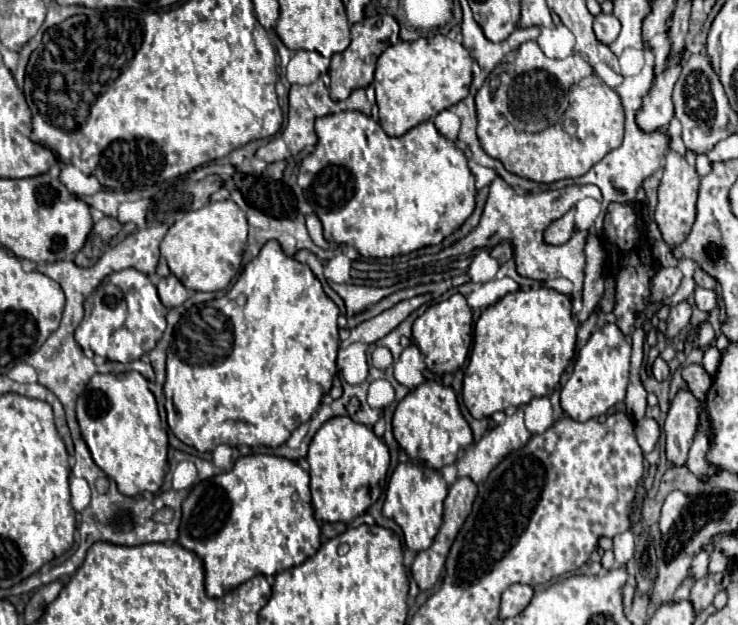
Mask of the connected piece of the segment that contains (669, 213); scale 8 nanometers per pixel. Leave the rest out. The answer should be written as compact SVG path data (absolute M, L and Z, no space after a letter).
M670 149L666 155L666 167L662 173L660 187L658 187L658 207L654 213L654 221L658 223L662 237L670 247L684 241L684 237L688 235L688 229L692 227L692 223L696 219L698 185L700 185L700 177L698 177L696 169L686 161L686 157L682 153Z

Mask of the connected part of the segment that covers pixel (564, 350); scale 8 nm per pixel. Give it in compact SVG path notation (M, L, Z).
M548 287L504 295L498 303L482 311L474 327L474 345L464 373L464 391L462 391L464 405L468 407L470 415L474 419L484 419L494 415L496 411L526 405L534 397L550 395L556 389L570 357L574 357L574 345L576 345L576 325L572 321L572 303L568 295L562 295Z

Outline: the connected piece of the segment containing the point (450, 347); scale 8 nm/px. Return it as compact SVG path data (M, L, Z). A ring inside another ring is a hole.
M456 293L446 301L430 305L426 313L414 321L412 335L414 335L414 343L420 347L424 355L424 361L430 373L444 375L460 369L472 345L472 311L466 303L466 297Z

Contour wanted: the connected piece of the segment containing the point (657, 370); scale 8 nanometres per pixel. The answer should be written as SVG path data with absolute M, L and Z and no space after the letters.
M658 357L656 361L654 361L654 377L658 379L658 381L664 381L664 379L670 379L670 367L668 367L668 363L662 359L662 357Z

